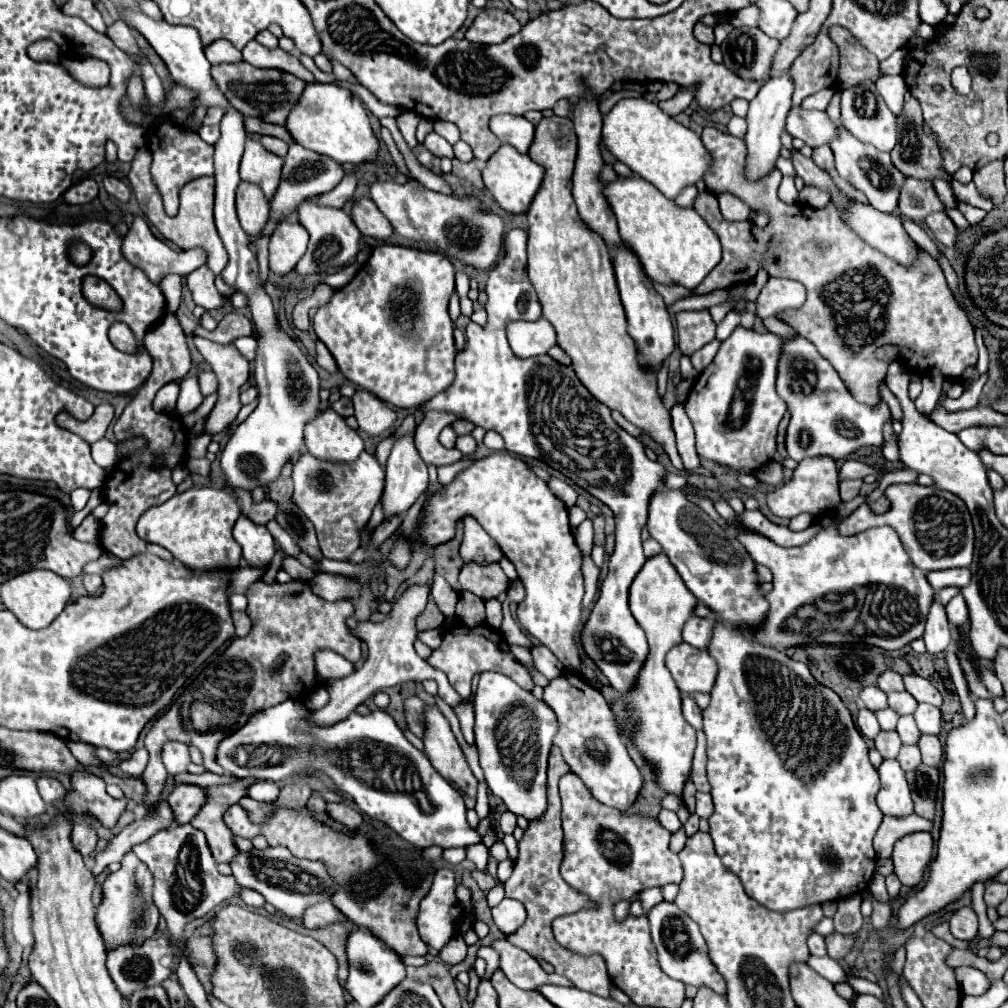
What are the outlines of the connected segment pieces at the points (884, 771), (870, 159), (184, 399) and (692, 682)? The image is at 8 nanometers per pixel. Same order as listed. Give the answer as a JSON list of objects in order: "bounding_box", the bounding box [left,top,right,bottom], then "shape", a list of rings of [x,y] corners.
[{"bounding_box":[876,759,914,817],"shape":[[[884,759],[884,763],[878,767],[878,775],[882,781],[882,789],[876,797],[878,807],[884,815],[890,817],[908,817],[914,813],[912,795],[906,783],[906,775],[900,769],[898,761]]]},{"bounding_box":[832,129,906,213],"shape":[[[846,129],[840,131],[840,137],[832,143],[832,147],[834,147],[832,151],[834,151],[836,163],[848,163],[848,181],[852,183],[852,187],[862,191],[874,209],[894,213],[898,209],[900,185],[904,185],[906,177],[892,165],[890,153],[884,153],[874,149],[872,145],[860,143]]]},{"bounding_box":[176,377,202,415],"shape":[[[184,377],[180,381],[180,395],[178,395],[178,403],[176,403],[178,411],[182,415],[190,413],[200,403],[202,403],[202,395],[200,395],[200,389],[198,389],[198,379],[196,377]]]},{"bounding_box":[666,643,718,695],"shape":[[[678,643],[668,651],[666,667],[670,669],[678,689],[688,695],[698,691],[710,693],[718,673],[718,665],[712,661],[710,653],[688,643]]]}]

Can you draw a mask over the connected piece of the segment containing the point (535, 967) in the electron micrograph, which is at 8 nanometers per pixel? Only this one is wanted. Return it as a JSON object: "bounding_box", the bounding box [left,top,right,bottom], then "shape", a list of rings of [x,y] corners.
{"bounding_box":[490,939,573,989],"shape":[[[496,939],[490,943],[490,947],[494,951],[498,951],[500,955],[500,969],[506,973],[506,977],[522,987],[522,989],[536,989],[538,985],[544,983],[556,983],[556,985],[573,986],[566,977],[552,973],[548,975],[538,961],[534,961],[526,951],[514,947],[512,943],[508,943],[506,939]]]}

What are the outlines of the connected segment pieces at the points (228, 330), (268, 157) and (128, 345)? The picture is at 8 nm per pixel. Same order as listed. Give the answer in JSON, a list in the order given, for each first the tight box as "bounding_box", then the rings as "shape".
[{"bounding_box":[196,313,252,343],"shape":[[[228,313],[224,315],[224,319],[218,323],[218,327],[212,333],[204,333],[204,329],[196,329],[196,335],[200,337],[212,337],[216,343],[234,343],[238,337],[246,337],[252,335],[252,321],[242,315],[242,313]]]},{"bounding_box":[240,139,282,199],"shape":[[[246,139],[246,149],[240,163],[240,177],[242,181],[258,185],[266,199],[272,199],[280,185],[282,165],[282,159],[266,151],[258,141]]]},{"bounding_box":[110,323,136,351],"shape":[[[116,323],[116,325],[110,327],[110,341],[120,351],[134,351],[136,349],[134,347],[136,345],[136,339],[134,339],[132,331],[124,323]]]}]

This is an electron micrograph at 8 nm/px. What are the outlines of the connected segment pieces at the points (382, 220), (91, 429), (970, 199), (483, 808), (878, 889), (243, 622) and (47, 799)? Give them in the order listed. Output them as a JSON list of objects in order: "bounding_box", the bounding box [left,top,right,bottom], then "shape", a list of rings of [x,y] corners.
[{"bounding_box":[352,199,394,241],"shape":[[[358,199],[354,203],[352,221],[356,223],[362,235],[368,235],[380,241],[388,241],[394,235],[390,221],[384,217],[384,213],[380,213],[380,209],[376,209],[372,199]]]},{"bounding_box":[58,403,114,444],"shape":[[[108,403],[108,405],[98,405],[96,411],[94,411],[94,415],[92,415],[88,421],[76,421],[76,419],[72,419],[70,415],[60,413],[58,423],[60,423],[62,427],[70,429],[72,433],[80,435],[87,443],[93,444],[98,441],[98,439],[104,437],[106,427],[108,427],[108,423],[112,421],[112,417],[114,417],[114,407]]]},{"bounding_box":[952,179,992,211],"shape":[[[952,179],[952,189],[954,189],[956,199],[960,199],[960,201],[970,203],[974,207],[980,207],[984,211],[990,211],[992,209],[992,201],[990,199],[982,199],[978,195],[978,190],[974,187],[974,183],[960,183],[960,181]]]},{"bounding_box":[474,781,490,819],"shape":[[[479,781],[477,789],[477,801],[474,808],[479,819],[483,819],[484,817],[486,817],[490,809],[487,793],[487,783],[485,781]]]},{"bounding_box":[870,875,888,903],"shape":[[[874,875],[874,881],[870,883],[870,891],[872,895],[876,897],[876,901],[880,903],[888,903],[888,893],[886,893],[886,887],[884,887],[884,877],[882,875]]]},{"bounding_box":[232,611,250,637],"shape":[[[232,611],[232,621],[238,637],[244,637],[250,631],[250,617],[244,611]]]},{"bounding_box":[38,777,66,807],"shape":[[[40,777],[38,779],[38,791],[40,791],[40,797],[44,799],[44,803],[50,807],[66,795],[66,789],[62,787],[62,783],[52,779],[52,777]]]}]

